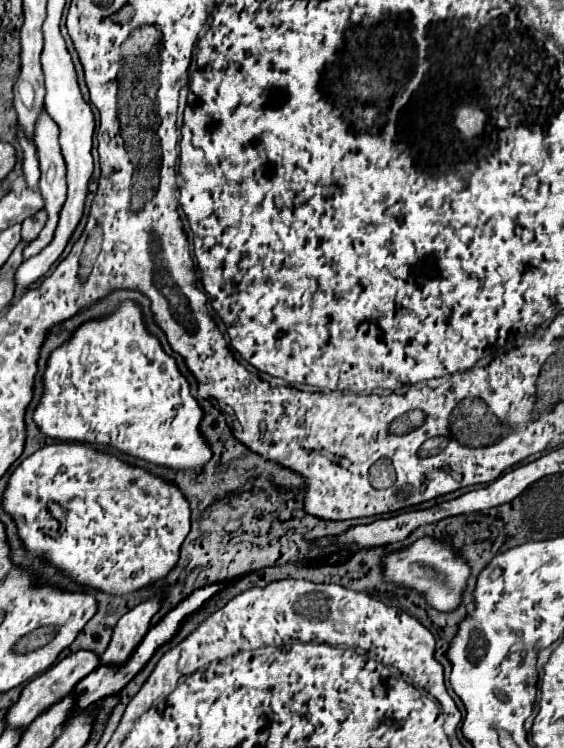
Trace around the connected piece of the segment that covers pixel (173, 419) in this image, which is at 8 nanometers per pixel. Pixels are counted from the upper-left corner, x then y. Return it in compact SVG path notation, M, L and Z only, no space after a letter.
M123 300L111 314L89 318L75 328L69 340L49 354L43 384L45 390L33 412L33 420L47 438L113 446L125 456L175 470L193 468L201 472L209 458L213 458L209 440L201 432L203 408L193 396L189 380L181 374L177 360L164 352L159 340L147 330L141 304L133 300Z

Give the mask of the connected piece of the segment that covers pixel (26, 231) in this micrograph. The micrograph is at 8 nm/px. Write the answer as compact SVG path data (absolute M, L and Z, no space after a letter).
M45 210L35 212L35 216L27 218L27 220L23 222L23 230L21 230L23 240L25 240L25 242L31 242L33 238L37 238L37 234L39 234L41 228L45 226L45 222L47 222L47 212L45 212Z

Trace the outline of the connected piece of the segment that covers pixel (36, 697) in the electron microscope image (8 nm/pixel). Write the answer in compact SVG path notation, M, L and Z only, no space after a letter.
M79 650L75 654L69 654L67 658L63 658L61 662L53 664L47 672L39 674L37 678L33 678L25 690L21 692L21 698L7 710L5 714L5 730L17 730L17 732L25 732L25 728L29 728L29 724L41 716L41 712L45 712L45 708L51 708L53 704L57 704L57 700L63 700L79 680L83 680L87 674L91 674L95 668L99 666L99 656L87 650Z

